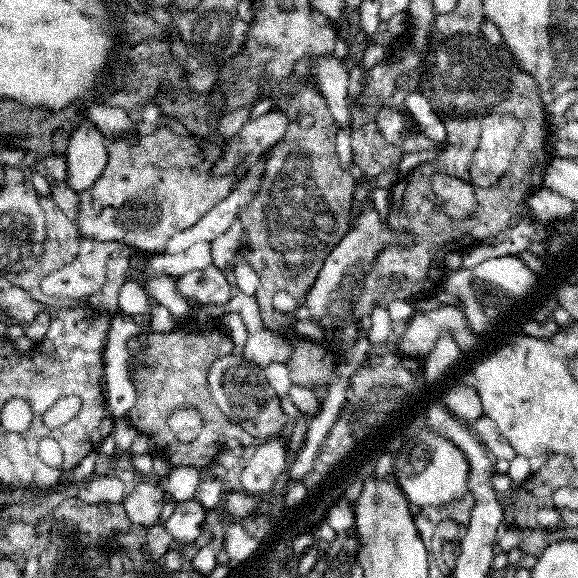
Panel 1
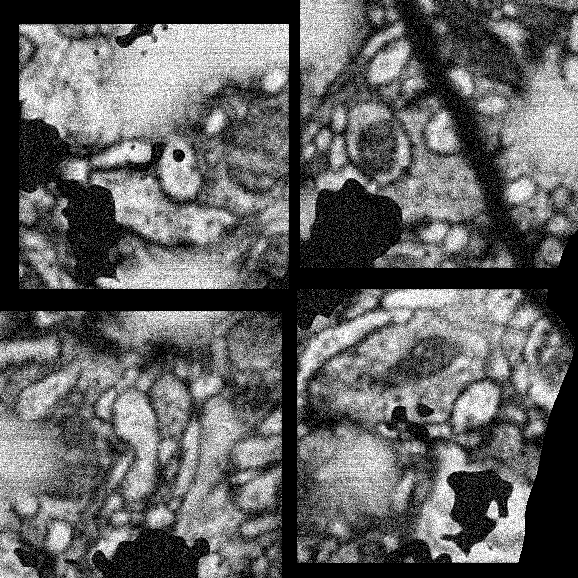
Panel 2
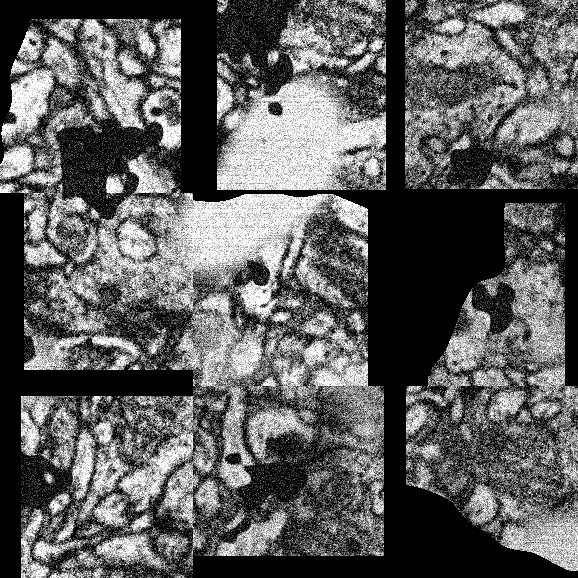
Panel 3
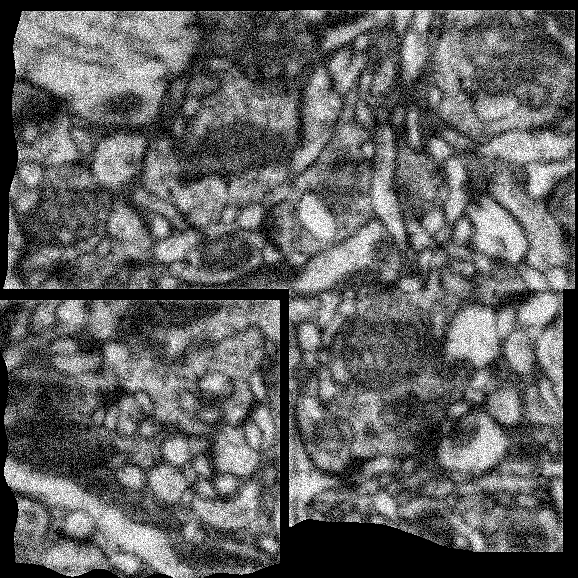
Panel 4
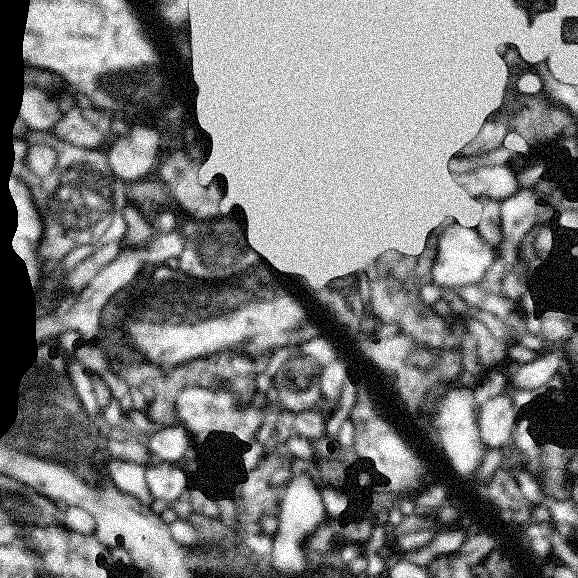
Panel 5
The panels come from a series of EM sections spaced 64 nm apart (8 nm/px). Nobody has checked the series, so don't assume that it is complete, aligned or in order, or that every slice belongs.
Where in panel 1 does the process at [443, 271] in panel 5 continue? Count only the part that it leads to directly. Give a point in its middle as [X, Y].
[499, 298]

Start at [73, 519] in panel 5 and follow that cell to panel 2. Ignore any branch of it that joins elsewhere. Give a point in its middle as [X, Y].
[577, 73]

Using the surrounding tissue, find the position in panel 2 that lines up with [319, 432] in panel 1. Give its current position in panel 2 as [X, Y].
[320, 103]

